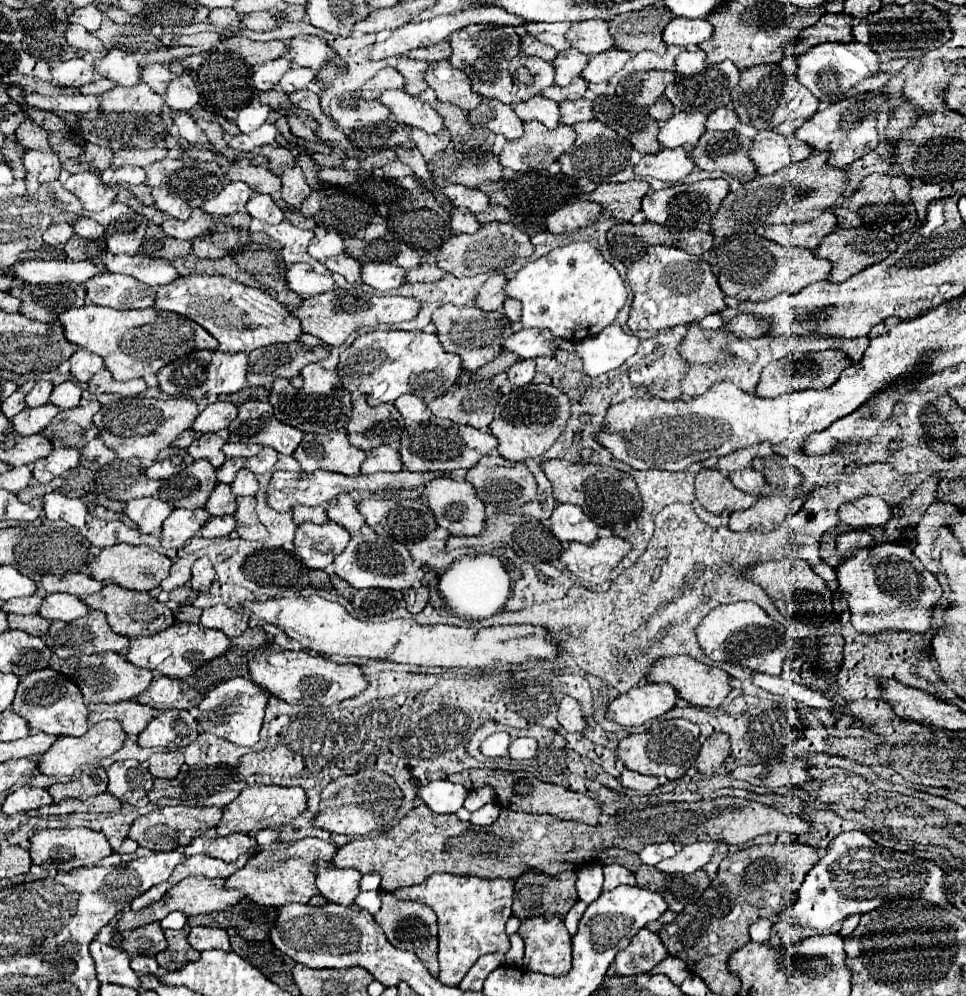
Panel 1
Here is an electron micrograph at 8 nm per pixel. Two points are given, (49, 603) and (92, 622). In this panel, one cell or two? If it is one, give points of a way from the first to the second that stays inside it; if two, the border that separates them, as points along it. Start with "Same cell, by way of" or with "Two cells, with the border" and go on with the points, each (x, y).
Two cells, with the border (51, 621), (71, 622), (72, 620), (77, 620), (82, 616), (86, 616), (86, 614), (91, 609)

